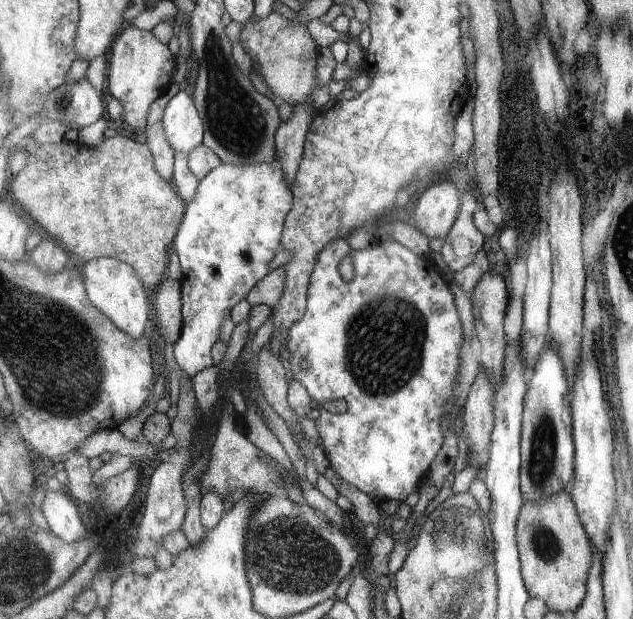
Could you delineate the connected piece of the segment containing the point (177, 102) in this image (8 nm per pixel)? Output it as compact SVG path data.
M181 90L166 107L164 131L174 153L192 153L204 142L206 126L203 117L196 109L194 96Z

